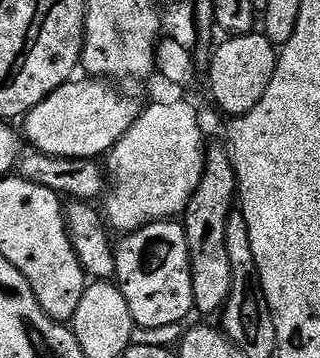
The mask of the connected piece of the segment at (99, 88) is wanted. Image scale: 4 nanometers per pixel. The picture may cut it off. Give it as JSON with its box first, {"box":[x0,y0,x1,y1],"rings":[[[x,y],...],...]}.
{"box":[22,80,141,159],"rings":[[[71,80],[64,86],[50,92],[48,98],[42,100],[40,104],[34,107],[28,114],[23,116],[22,129],[23,137],[26,139],[33,151],[41,154],[49,154],[52,157],[60,158],[88,158],[99,159],[107,155],[113,146],[126,136],[126,132],[136,123],[136,118],[140,114],[141,103],[136,103],[134,99],[127,98],[124,94],[119,94],[115,90],[115,85],[109,84],[104,80],[87,80],[88,82],[78,82]]]}

